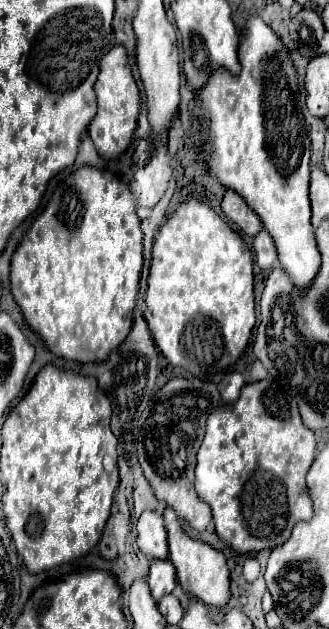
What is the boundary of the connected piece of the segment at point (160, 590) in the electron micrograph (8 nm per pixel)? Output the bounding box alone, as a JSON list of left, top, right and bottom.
[147,560,175,602]

